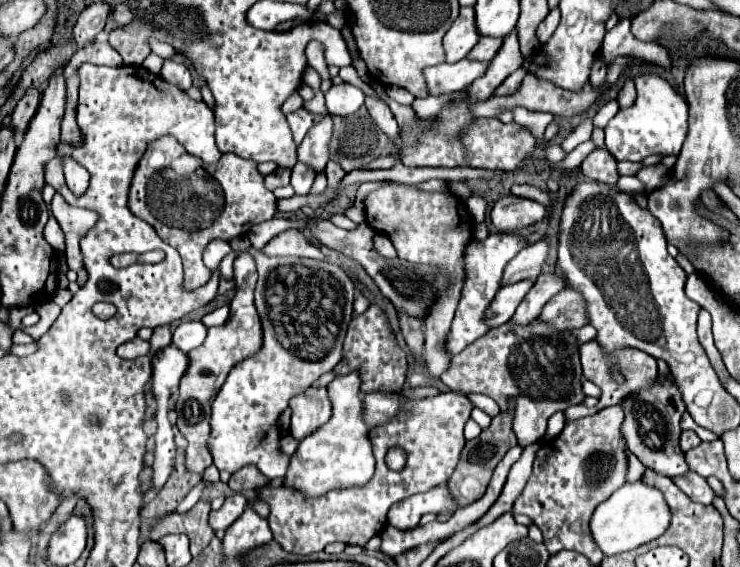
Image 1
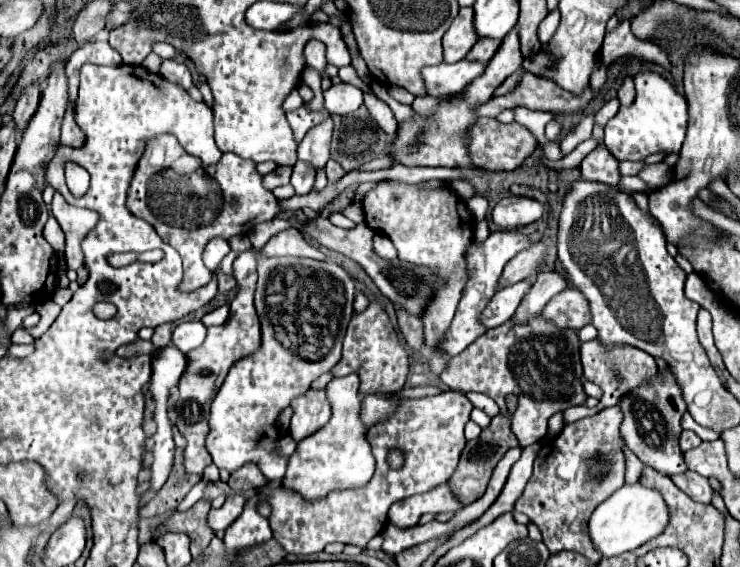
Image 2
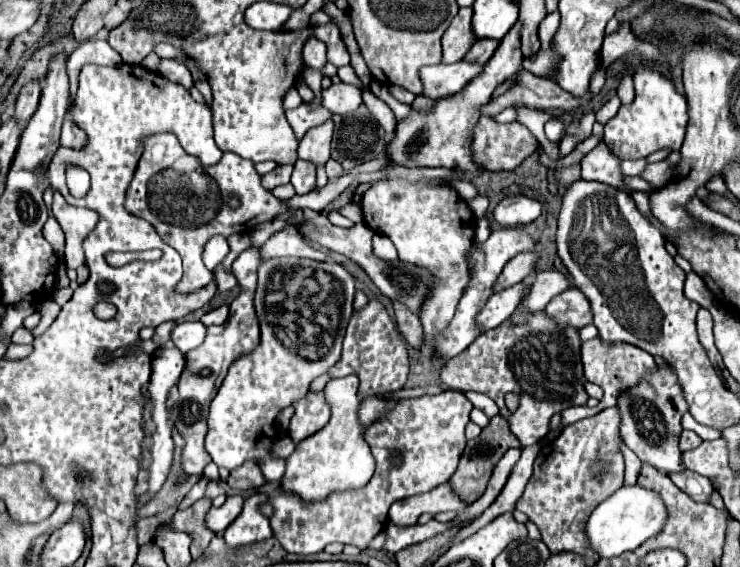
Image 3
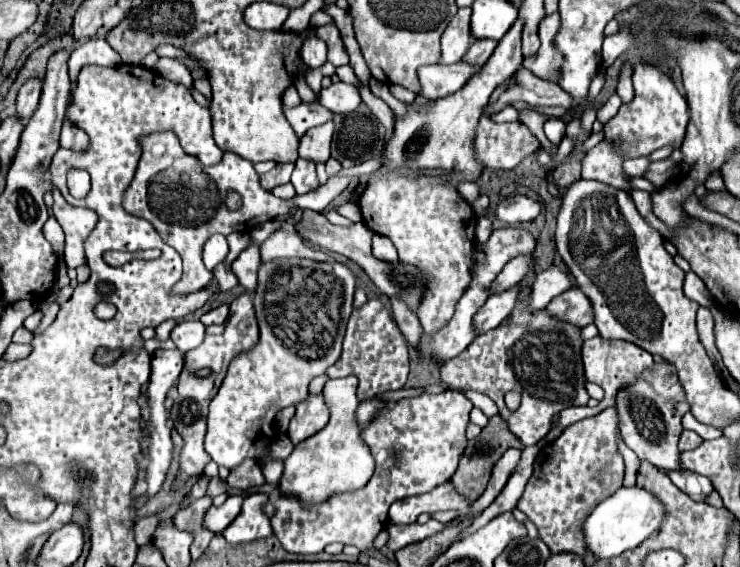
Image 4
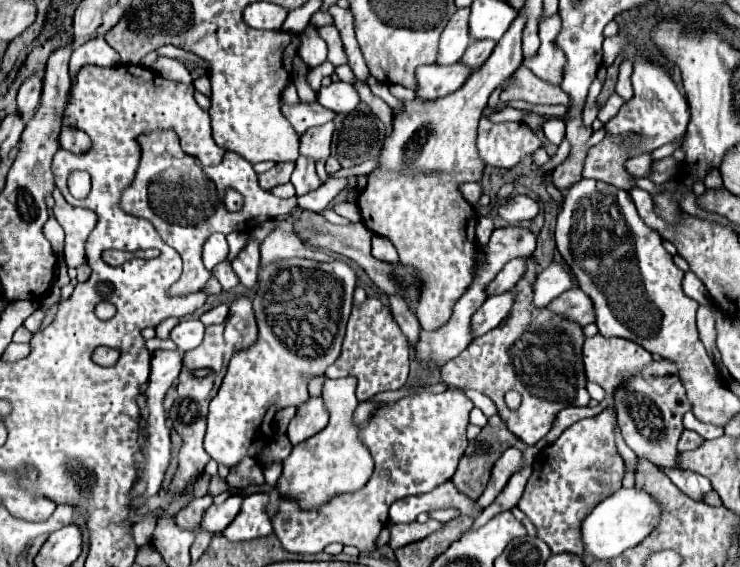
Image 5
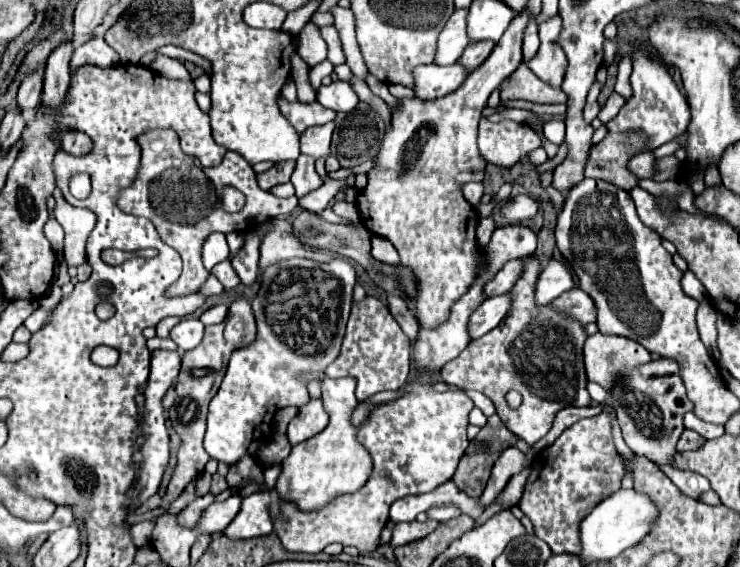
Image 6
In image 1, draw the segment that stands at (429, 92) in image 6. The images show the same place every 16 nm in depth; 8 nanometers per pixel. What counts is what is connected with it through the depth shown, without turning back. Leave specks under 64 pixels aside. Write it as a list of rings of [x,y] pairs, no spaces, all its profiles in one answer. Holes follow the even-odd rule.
[[[460,60],[456,64],[440,64],[440,66],[430,66],[424,68],[424,78],[428,84],[428,92],[432,96],[440,94],[450,94],[450,92],[460,92],[472,84],[472,80],[480,78],[488,68],[488,62],[478,62],[478,60]]]

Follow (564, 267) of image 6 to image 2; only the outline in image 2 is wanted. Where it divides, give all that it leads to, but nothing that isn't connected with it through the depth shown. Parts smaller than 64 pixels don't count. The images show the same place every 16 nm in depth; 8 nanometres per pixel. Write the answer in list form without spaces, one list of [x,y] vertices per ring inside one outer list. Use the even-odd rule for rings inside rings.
[[[552,270],[552,272],[540,272],[536,276],[536,282],[532,284],[532,288],[528,290],[528,294],[524,296],[522,304],[518,306],[518,320],[526,322],[528,318],[532,318],[534,314],[542,312],[542,308],[550,302],[552,296],[556,296],[558,292],[568,288],[568,280],[564,274]]]

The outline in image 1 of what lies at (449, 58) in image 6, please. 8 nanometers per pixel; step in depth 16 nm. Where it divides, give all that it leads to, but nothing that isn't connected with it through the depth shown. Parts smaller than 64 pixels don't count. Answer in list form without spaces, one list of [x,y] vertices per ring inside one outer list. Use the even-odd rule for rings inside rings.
[[[460,8],[458,18],[444,36],[444,54],[446,62],[462,60],[478,42],[478,32],[474,26],[474,8]]]

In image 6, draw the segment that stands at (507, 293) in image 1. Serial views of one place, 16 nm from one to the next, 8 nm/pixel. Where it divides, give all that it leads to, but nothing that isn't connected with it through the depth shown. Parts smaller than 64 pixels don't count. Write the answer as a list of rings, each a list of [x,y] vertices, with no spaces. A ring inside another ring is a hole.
[[[510,294],[494,296],[494,298],[484,300],[480,304],[480,308],[476,308],[470,314],[470,320],[468,320],[470,338],[478,340],[480,336],[484,336],[492,328],[496,328],[500,324],[500,320],[506,316],[508,310],[510,310]]]

